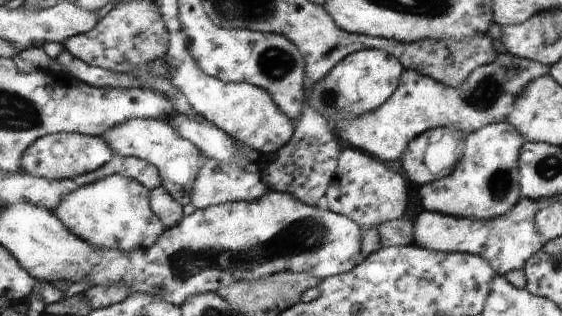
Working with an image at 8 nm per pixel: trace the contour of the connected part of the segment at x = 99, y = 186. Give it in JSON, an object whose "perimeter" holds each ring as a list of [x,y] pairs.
{"perimeter":[[[117,174],[67,195],[63,205],[54,212],[73,233],[89,241],[93,247],[131,253],[153,247],[168,229],[153,211],[152,201],[151,190],[144,183],[137,178]]]}

